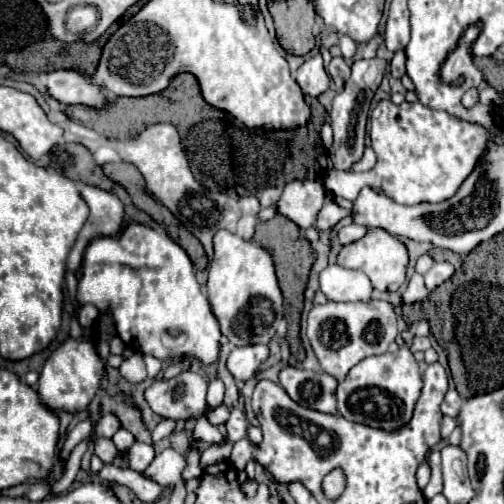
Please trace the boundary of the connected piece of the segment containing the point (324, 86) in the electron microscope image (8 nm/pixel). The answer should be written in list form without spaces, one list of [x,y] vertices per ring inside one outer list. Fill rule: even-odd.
[[[312,56],[308,58],[296,72],[296,82],[300,84],[304,94],[310,96],[320,96],[322,92],[328,90],[330,78],[322,66],[322,56]]]

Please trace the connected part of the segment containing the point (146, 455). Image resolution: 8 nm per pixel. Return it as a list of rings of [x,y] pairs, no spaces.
[[[136,442],[130,450],[130,468],[132,470],[146,470],[148,464],[154,460],[154,448],[152,444],[144,444],[144,442]]]

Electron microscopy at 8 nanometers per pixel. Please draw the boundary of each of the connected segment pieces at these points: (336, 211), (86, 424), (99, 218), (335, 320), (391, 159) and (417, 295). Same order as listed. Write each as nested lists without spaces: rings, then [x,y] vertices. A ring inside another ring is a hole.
[[[328,200],[318,213],[315,227],[319,231],[326,231],[328,228],[336,226],[340,220],[350,218],[350,216],[352,216],[352,210],[340,208],[340,206],[336,205],[333,201]],[[322,222],[324,222],[324,224],[322,224]]]
[[[88,412],[88,418],[82,420],[82,422],[78,422],[78,424],[68,432],[68,440],[64,442],[64,448],[62,448],[62,452],[60,452],[60,458],[68,458],[68,454],[72,452],[72,448],[74,448],[80,440],[84,440],[84,438],[90,434],[90,430],[92,430],[92,420],[90,420],[90,412]]]
[[[80,184],[80,196],[90,208],[90,216],[80,230],[70,256],[68,256],[68,268],[76,272],[82,262],[82,254],[90,240],[98,236],[116,236],[122,226],[122,216],[124,216],[124,206],[120,198],[108,190],[90,186],[90,184]]]
[[[382,300],[368,302],[328,302],[324,306],[314,306],[308,314],[308,338],[316,352],[316,358],[324,372],[336,380],[344,380],[354,364],[372,354],[384,354],[388,344],[394,342],[398,334],[396,314],[392,304]]]
[[[390,100],[378,102],[370,116],[370,140],[372,148],[378,156],[376,166],[367,172],[346,172],[336,169],[326,170],[324,185],[335,196],[353,201],[365,186],[376,186],[386,196],[396,200],[398,204],[420,204],[420,202],[442,202],[454,196],[462,180],[472,172],[474,164],[478,164],[484,146],[486,146],[486,132],[478,124],[464,122],[448,112],[442,110],[430,110],[422,106],[420,102],[402,102],[392,104]]]
[[[414,272],[412,278],[410,278],[410,284],[404,292],[404,304],[410,304],[410,302],[418,302],[418,300],[424,300],[428,296],[428,290],[424,286],[424,278],[422,274]]]

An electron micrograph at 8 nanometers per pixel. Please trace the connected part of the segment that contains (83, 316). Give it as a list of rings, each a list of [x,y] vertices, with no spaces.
[[[84,304],[78,318],[80,318],[80,324],[82,324],[82,326],[90,326],[96,316],[98,316],[98,310],[96,310],[92,304]]]

